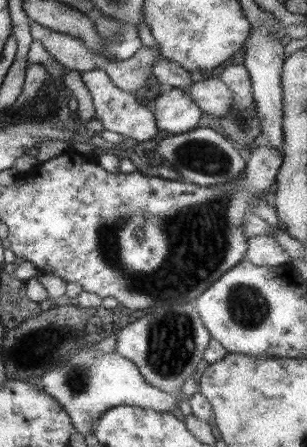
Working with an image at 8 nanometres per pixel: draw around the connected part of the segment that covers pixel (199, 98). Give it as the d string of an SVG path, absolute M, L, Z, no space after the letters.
M195 77L188 88L182 89L202 111L212 113L216 117L228 112L232 102L230 89L220 82L219 78Z

